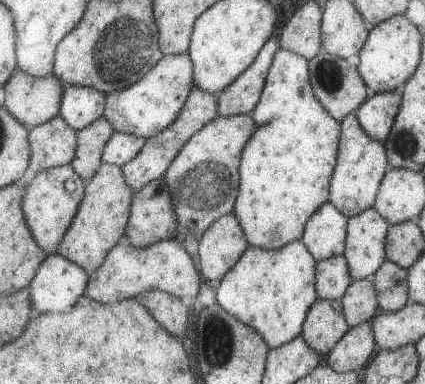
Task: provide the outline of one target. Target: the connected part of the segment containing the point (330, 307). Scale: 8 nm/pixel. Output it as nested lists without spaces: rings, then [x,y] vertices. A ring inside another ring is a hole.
[[[317,298],[308,309],[300,336],[321,356],[327,355],[348,329],[340,300]]]

